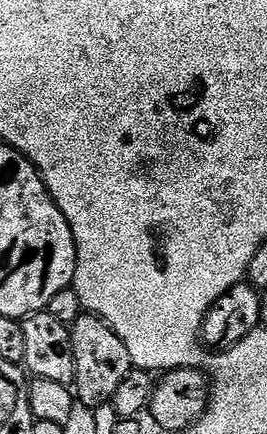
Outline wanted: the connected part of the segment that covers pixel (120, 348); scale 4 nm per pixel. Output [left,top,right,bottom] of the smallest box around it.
[69,313,132,408]

